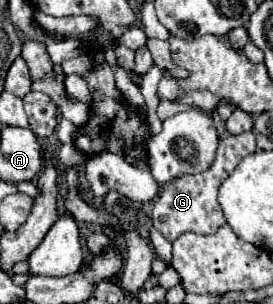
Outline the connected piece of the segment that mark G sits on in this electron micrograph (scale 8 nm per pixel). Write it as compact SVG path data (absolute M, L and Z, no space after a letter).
M249 131L249 133L243 133L243 135L227 135L219 141L219 147L217 147L217 153L215 153L215 159L211 163L211 167L203 173L195 173L195 175L181 175L179 179L173 179L169 181L159 199L155 201L155 207L153 207L153 225L155 229L167 239L167 241L175 241L179 235L187 233L187 231L193 231L193 233L203 233L203 235L209 235L209 233L215 233L221 225L225 225L225 219L223 219L223 211L217 203L217 191L221 187L221 183L231 175L231 171L237 167L237 163L255 153L255 135Z

